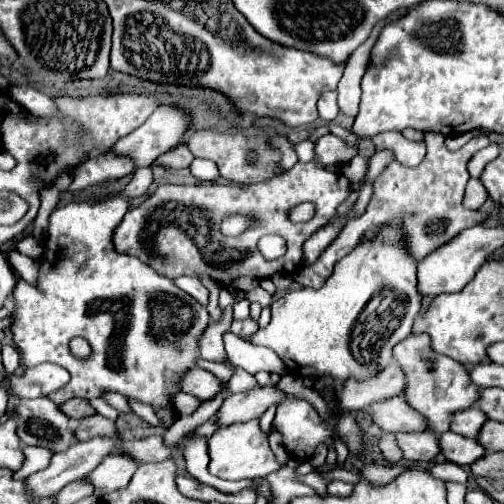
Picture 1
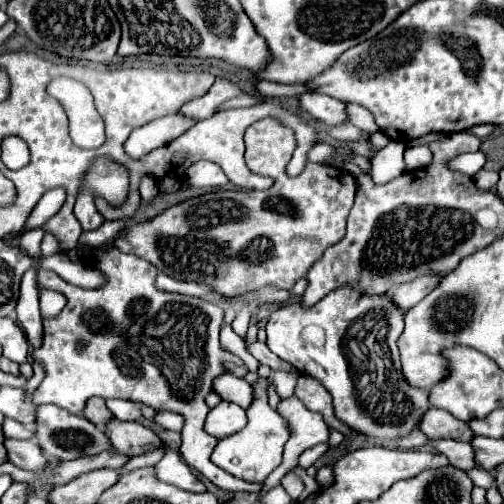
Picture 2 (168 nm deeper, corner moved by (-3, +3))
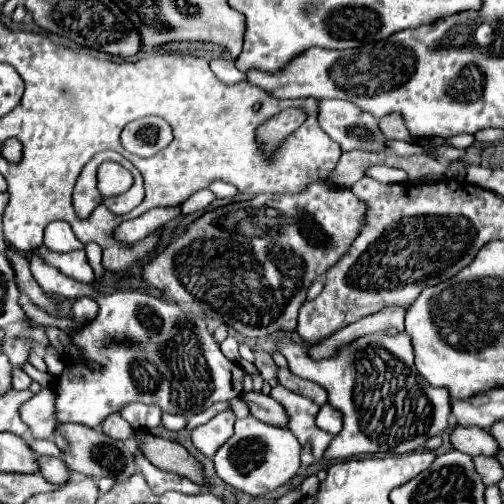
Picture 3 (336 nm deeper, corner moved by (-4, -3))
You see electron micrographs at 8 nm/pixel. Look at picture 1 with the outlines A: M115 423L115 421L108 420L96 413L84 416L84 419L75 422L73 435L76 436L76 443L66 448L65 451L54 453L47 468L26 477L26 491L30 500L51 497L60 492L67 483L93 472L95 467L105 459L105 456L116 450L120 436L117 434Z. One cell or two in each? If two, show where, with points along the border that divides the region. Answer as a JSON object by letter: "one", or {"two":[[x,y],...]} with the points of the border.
{"A":{"two":[[116,434],[95,435],[88,439],[76,441]]}}

